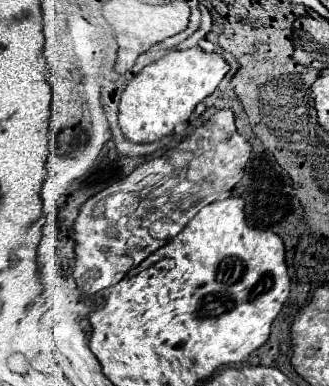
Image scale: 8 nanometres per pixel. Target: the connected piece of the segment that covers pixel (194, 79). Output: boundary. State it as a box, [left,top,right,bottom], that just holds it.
[119,47,229,143]

